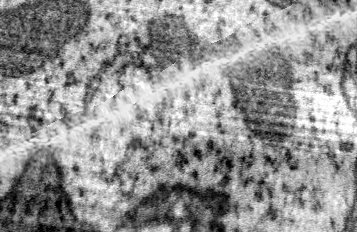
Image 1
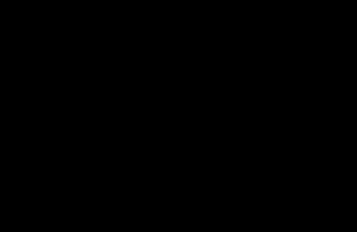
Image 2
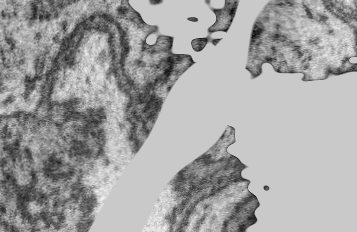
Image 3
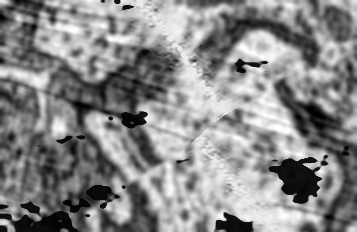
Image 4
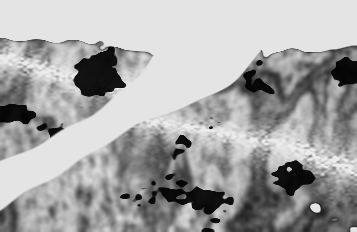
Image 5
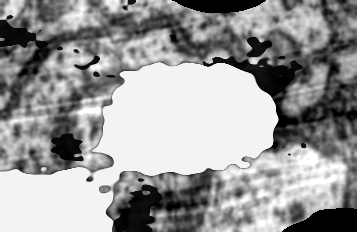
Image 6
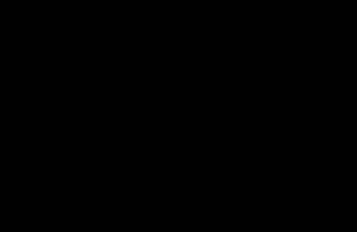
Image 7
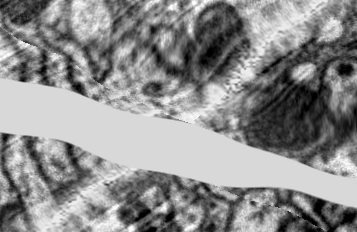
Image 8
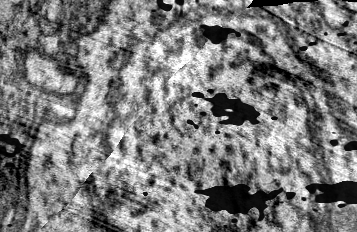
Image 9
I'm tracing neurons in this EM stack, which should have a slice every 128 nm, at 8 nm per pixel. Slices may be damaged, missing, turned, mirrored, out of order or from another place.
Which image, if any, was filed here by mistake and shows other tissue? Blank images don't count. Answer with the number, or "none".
8

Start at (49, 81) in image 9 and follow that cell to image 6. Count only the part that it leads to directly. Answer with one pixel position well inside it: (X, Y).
(305, 93)

